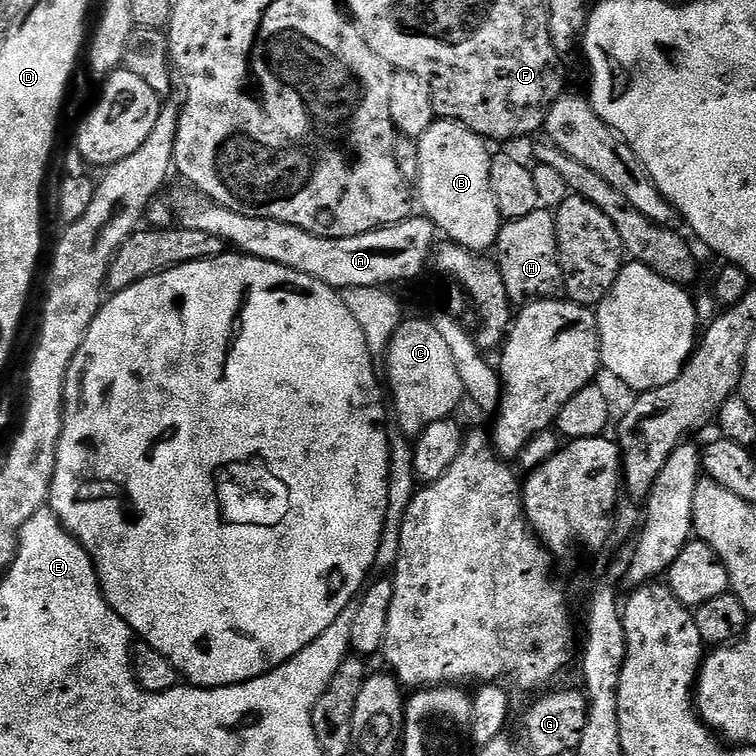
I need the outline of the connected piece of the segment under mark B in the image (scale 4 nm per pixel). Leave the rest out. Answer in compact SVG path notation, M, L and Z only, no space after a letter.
M435 119L429 128L418 137L418 178L414 183L420 191L420 204L423 215L436 226L437 233L444 232L451 243L462 246L471 252L481 254L495 249L496 239L500 233L502 217L498 202L494 202L494 190L490 190L490 162L493 153L488 152L489 145L484 137L471 132L456 120Z

